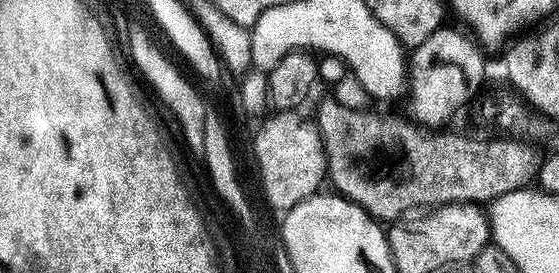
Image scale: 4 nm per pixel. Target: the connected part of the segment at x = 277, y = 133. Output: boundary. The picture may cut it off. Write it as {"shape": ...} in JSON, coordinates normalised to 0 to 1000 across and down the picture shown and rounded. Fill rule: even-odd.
{"shape":[[[533,403],[490,410],[454,498],[451,546],[469,582],[469,674],[476,744],[485,766],[517,769],[571,700],[585,656],[583,553],[560,436],[546,440]]]}

